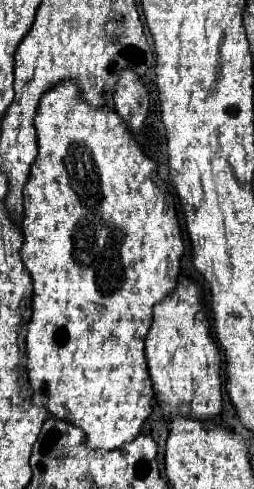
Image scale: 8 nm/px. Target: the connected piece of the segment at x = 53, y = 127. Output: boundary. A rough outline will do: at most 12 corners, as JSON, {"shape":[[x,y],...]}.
{"shape":[[48,90],[32,404],[118,450],[184,242],[120,116]]}

